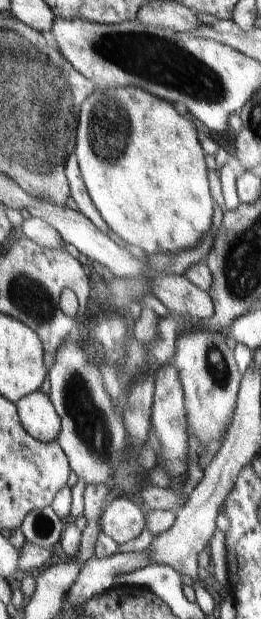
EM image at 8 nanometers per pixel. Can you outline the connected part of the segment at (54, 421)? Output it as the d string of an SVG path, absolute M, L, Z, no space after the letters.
M35 391L25 395L16 404L20 423L29 436L39 442L57 440L60 418L48 394Z

